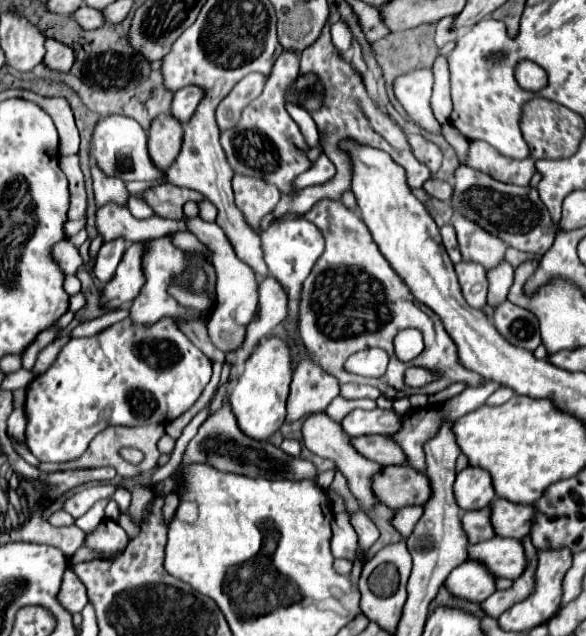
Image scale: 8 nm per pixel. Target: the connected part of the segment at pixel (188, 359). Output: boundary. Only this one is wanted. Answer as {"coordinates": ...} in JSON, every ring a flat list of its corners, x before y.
{"coordinates":[[125,318,123,322,117,322,109,328,105,328,103,332,99,332,97,336,91,338,71,338,59,352,57,360,51,364,51,368,47,372,43,372,41,376,35,376,33,382,27,386,27,400,25,400,25,416,27,416,27,428,25,428,25,444,31,450,31,454,39,460,39,462,69,462,75,460,79,454,83,454,89,446,89,442,107,426,143,426,143,424,165,424,171,422,175,418,179,418,183,412,187,412,197,398,201,396,203,388,207,386,211,378,211,360,199,350,195,348,189,338,175,326,173,320,163,318,159,320,155,326,143,328,143,326,133,326,129,322,129,318]]}

